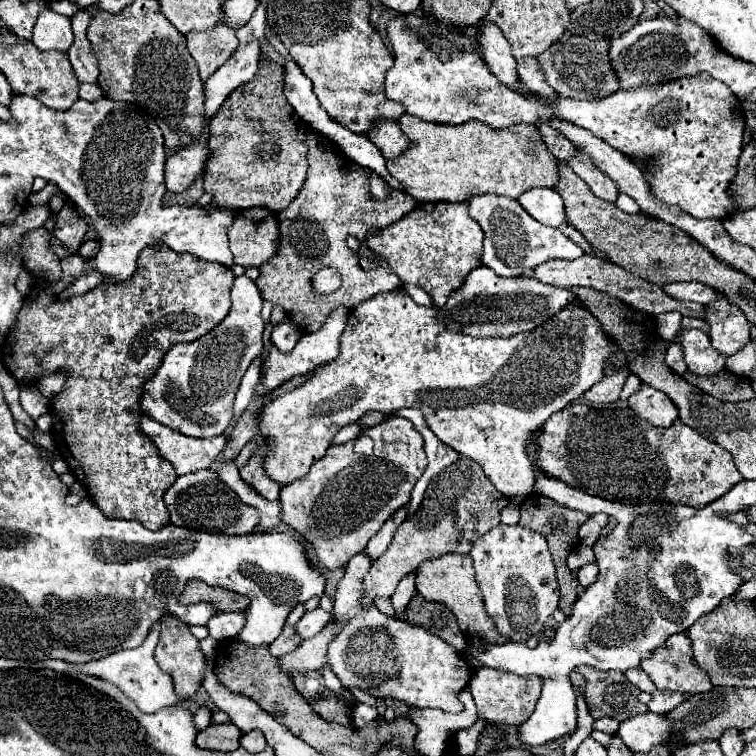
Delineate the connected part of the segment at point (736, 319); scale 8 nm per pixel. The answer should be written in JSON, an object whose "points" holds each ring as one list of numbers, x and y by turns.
{"points":[[724,296,706,304,704,318,710,326,712,346,724,356,736,354,750,340,750,326,744,312]]}

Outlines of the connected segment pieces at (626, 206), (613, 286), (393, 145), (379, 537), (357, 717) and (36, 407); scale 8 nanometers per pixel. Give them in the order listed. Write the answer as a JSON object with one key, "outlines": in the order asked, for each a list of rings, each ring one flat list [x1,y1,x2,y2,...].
{"outlines":[[[618,194,618,200,616,200,616,206,622,210,622,212,626,212,626,214,638,214,640,212,640,208,638,208,638,204,630,198,630,196,626,196,626,194]],[[582,254,576,260,548,260,546,264,538,264,538,268,534,268,534,276,544,282,544,284,552,284,558,288,574,288,574,286,586,286,586,288,594,288,598,292,606,292,626,304,634,304,634,308,650,314,650,316,658,316,664,312,672,312,678,310,682,316,692,316,692,318,702,318,704,306,698,302,678,302,674,298,670,298,660,284,652,284,646,282,640,276,634,276,630,272,626,272,624,268,602,260,594,254]],[[390,118,374,120,374,124,368,132,368,138,380,148,384,158,398,158,402,154,402,150,406,150,410,146,410,142,404,136,404,132,400,130,398,122,394,122]],[[400,508,398,512,394,512,394,516,390,516,390,520,386,520,386,524,380,528,380,532,370,540,370,544,364,548,364,554,372,560,378,560,386,552,386,548,390,546,396,528,404,520,406,520,406,508]],[[356,704,354,706,354,714,352,714,352,722,356,728,364,728,366,724,370,724,372,720,376,720,378,712,374,706,366,706,366,704]],[[24,386,20,390,20,404,34,420,50,410,50,400,46,400,46,396,42,396,36,386]]]}

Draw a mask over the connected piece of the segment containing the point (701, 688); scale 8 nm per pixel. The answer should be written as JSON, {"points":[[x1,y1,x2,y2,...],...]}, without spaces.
{"points":[[684,632,670,636,664,646,644,658,640,666,658,690,698,694,712,688,708,674,694,664,690,638]]}

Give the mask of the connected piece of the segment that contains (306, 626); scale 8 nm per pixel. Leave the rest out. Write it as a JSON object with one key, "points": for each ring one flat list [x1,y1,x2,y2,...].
{"points":[[316,608,316,610,306,612,306,614,302,616,302,620,296,624,296,632,298,632,298,636,300,636,302,640,312,638,312,636,316,636,330,620,332,620,332,614,330,614,330,612,324,612,322,608]]}

